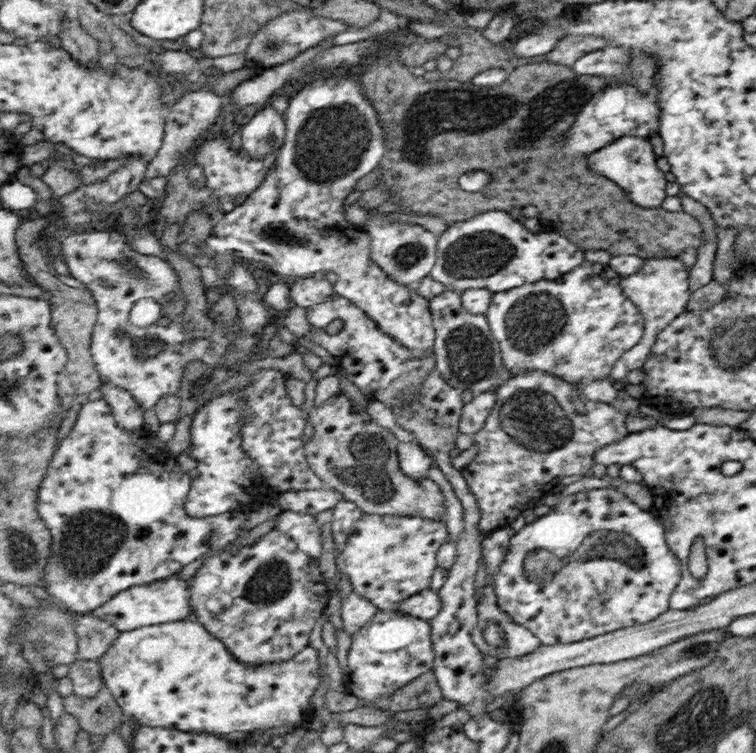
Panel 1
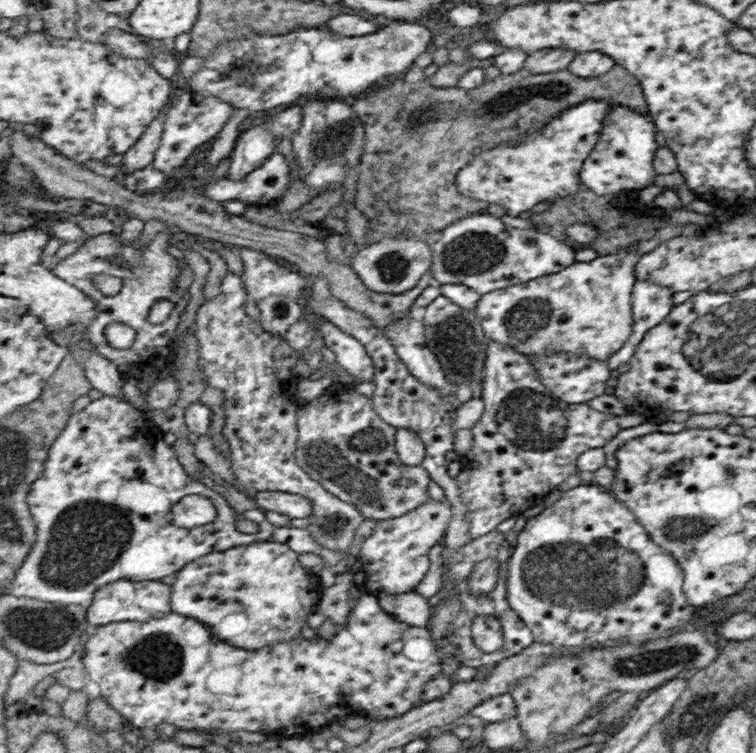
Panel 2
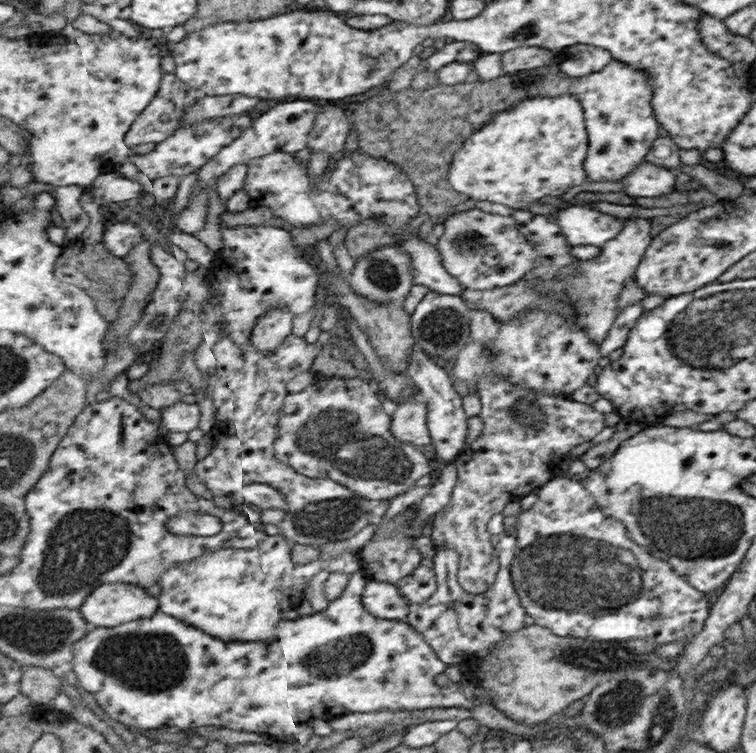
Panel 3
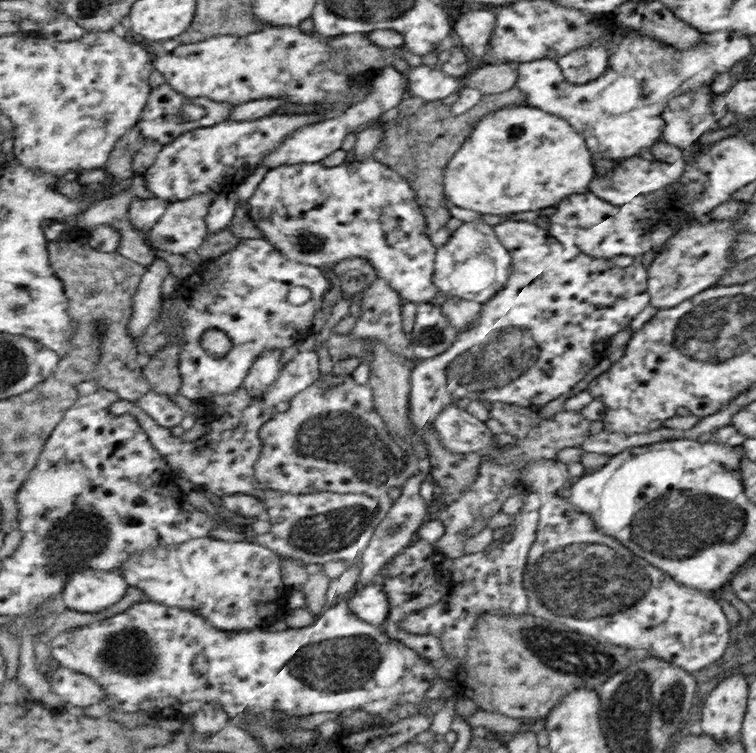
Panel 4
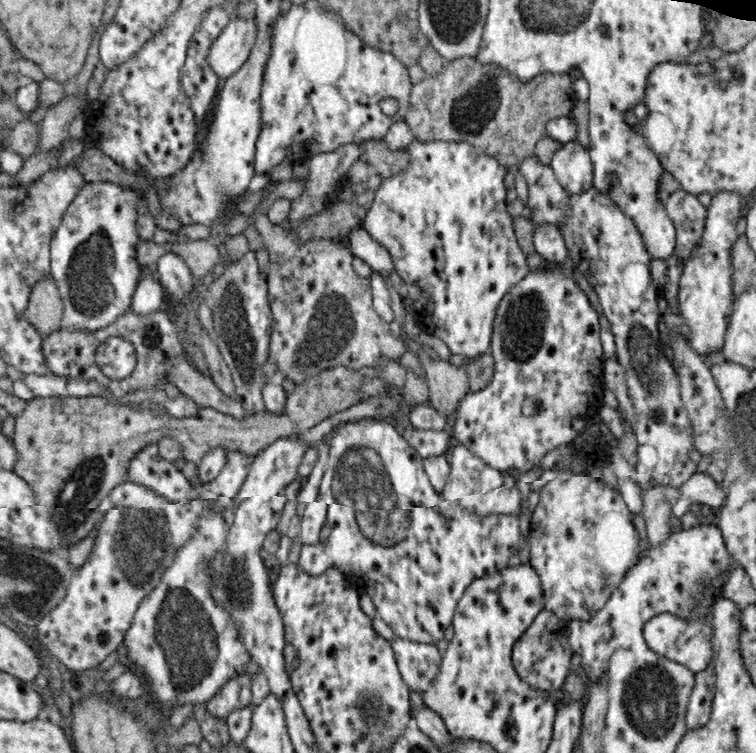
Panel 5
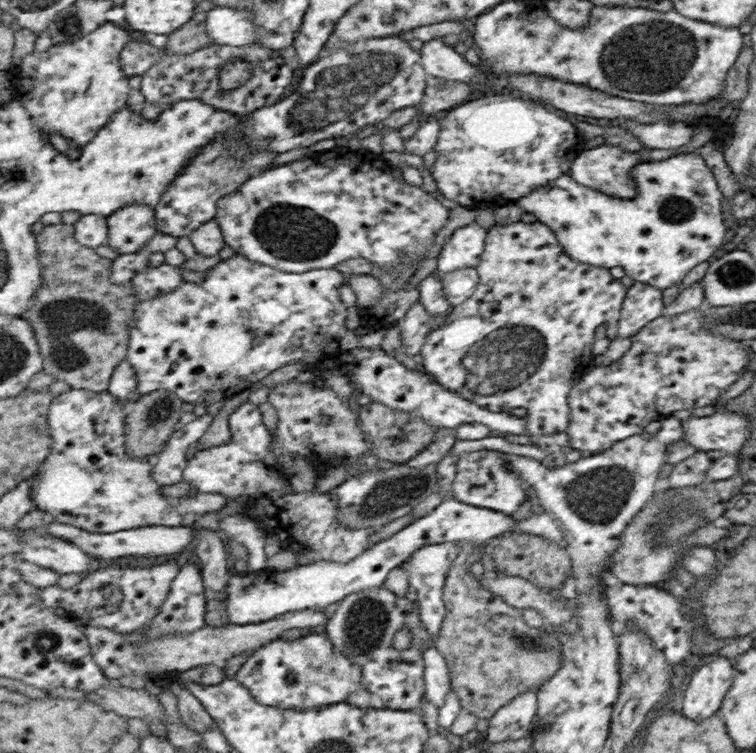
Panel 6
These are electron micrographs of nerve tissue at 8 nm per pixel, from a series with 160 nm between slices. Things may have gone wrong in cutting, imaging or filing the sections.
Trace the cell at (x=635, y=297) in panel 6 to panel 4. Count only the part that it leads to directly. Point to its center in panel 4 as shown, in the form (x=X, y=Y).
(x=696, y=258)

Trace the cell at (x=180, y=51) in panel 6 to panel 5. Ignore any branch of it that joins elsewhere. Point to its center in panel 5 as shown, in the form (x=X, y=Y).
(x=746, y=271)

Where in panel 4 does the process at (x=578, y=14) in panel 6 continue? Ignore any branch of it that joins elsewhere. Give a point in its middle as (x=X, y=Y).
(x=586, y=64)

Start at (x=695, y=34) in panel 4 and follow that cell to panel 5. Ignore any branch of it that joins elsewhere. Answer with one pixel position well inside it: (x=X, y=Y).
(x=700, y=701)

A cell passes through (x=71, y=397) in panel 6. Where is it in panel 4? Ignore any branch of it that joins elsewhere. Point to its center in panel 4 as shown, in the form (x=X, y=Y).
(x=101, y=492)

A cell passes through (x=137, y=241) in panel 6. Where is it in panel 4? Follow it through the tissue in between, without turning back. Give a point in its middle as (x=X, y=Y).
(x=145, y=214)

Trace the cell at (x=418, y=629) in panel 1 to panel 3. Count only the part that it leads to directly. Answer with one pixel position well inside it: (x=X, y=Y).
(x=156, y=672)

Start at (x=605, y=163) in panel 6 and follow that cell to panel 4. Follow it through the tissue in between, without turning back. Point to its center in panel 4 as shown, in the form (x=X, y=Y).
(x=637, y=181)

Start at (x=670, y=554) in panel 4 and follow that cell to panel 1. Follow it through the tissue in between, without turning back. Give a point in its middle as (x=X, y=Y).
(x=748, y=522)

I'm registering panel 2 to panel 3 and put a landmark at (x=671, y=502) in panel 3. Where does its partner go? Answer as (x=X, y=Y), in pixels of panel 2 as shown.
(x=674, y=510)

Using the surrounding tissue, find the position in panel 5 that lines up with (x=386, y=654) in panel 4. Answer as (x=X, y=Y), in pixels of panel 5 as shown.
(x=93, y=332)

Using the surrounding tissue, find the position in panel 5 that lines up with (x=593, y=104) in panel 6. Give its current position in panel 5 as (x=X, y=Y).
(x=616, y=635)

